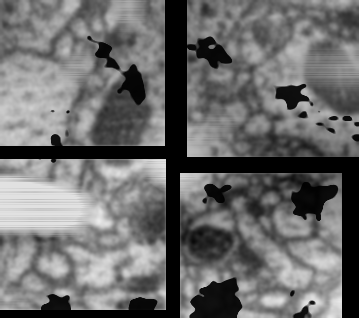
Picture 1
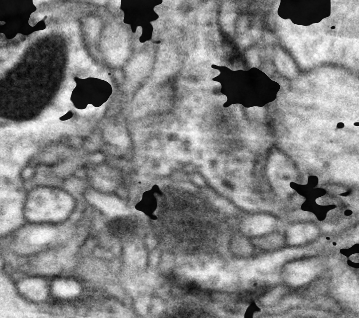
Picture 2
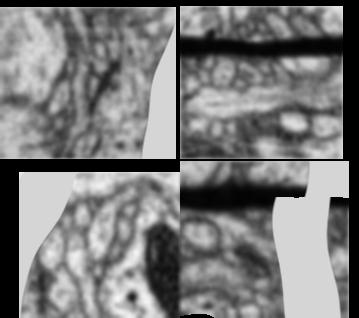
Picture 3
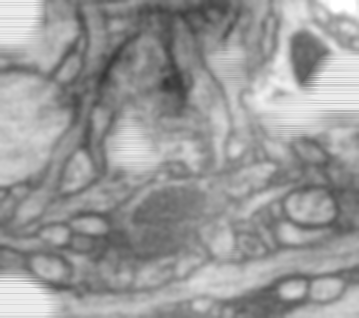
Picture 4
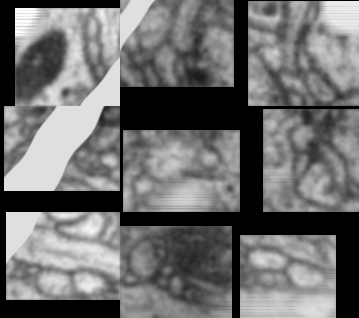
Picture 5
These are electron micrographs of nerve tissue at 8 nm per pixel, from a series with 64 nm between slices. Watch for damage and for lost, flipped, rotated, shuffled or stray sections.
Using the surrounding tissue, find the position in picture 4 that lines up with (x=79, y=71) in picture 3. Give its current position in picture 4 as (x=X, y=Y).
(x=92, y=44)

